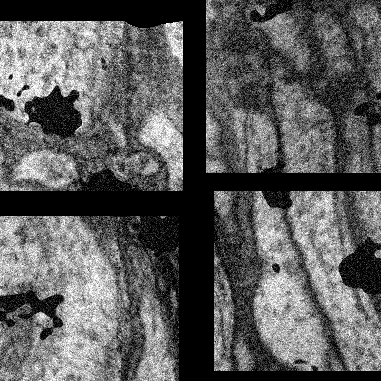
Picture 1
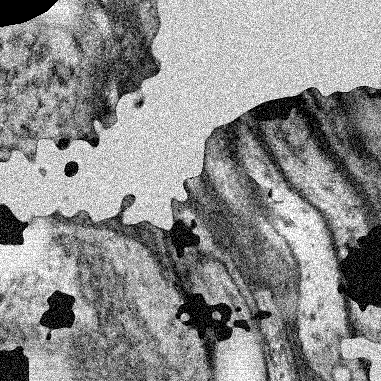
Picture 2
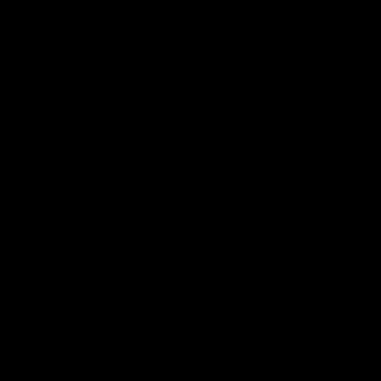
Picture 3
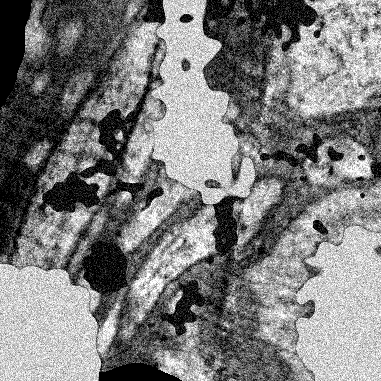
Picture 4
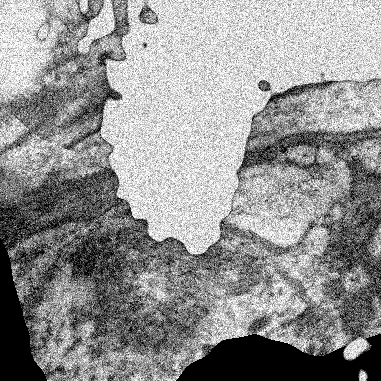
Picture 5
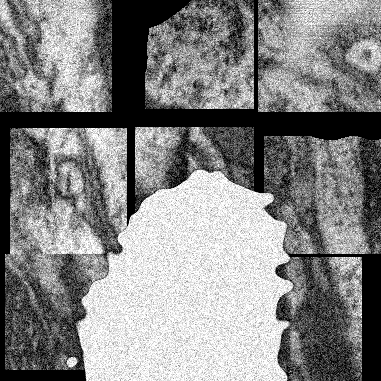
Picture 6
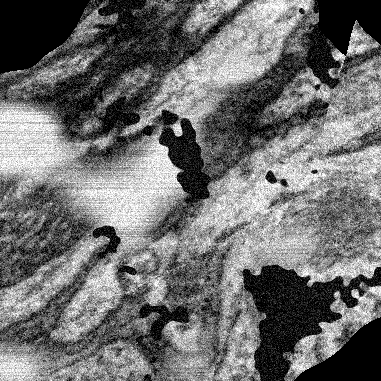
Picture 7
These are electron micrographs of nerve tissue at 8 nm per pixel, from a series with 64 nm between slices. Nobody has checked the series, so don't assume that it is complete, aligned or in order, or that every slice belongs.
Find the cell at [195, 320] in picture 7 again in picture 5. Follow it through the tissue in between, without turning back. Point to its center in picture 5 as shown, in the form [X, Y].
[315, 243]

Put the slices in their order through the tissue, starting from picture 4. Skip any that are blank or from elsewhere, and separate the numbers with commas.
4, 1, 2, 7, 6, 5

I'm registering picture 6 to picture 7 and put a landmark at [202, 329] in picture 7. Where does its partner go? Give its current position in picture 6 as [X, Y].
[360, 74]

